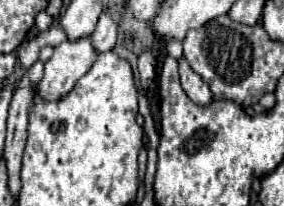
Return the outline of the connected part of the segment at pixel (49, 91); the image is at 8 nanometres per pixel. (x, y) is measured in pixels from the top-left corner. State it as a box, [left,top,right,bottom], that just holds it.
[37,37,97,101]

